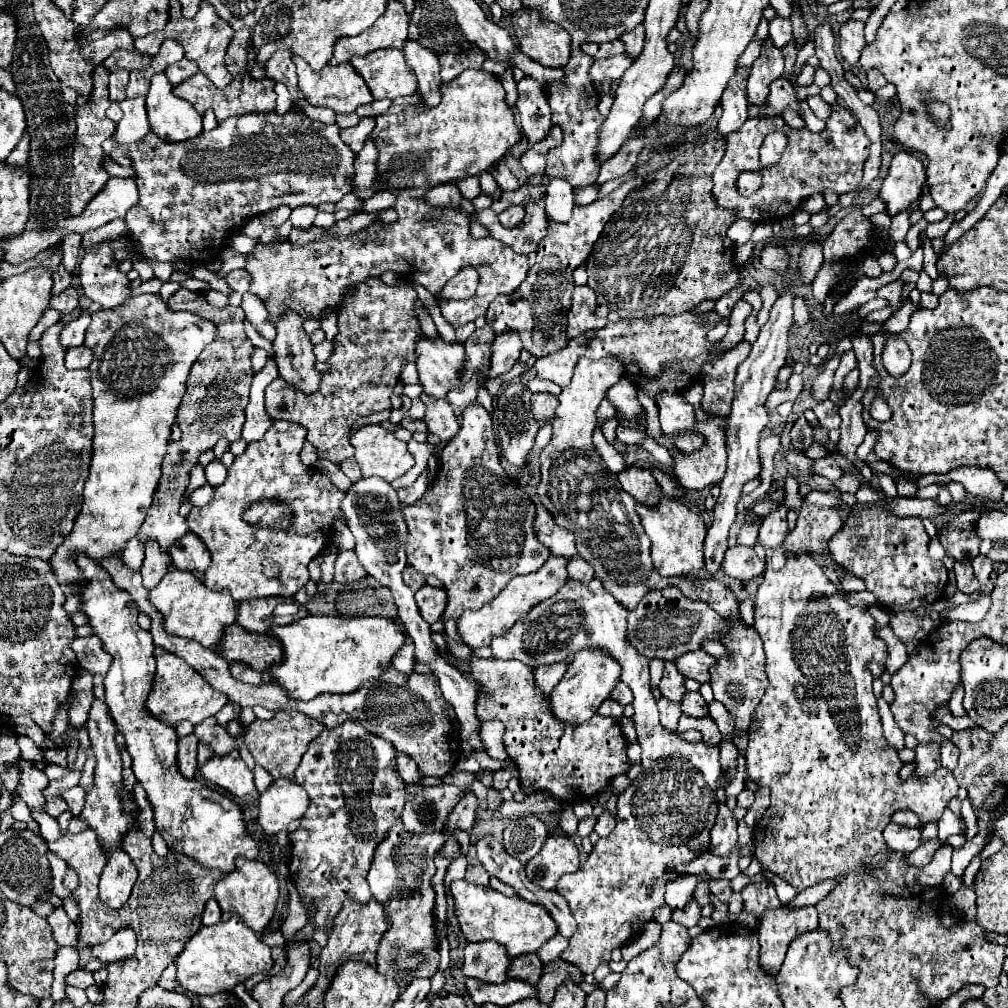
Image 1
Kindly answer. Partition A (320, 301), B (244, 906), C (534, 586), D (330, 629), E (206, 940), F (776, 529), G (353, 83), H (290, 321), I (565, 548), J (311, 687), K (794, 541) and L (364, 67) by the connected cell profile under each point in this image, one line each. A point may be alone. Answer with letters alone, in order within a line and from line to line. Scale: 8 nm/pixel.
A
B
C
D J
E
F
G
H
I
K
L

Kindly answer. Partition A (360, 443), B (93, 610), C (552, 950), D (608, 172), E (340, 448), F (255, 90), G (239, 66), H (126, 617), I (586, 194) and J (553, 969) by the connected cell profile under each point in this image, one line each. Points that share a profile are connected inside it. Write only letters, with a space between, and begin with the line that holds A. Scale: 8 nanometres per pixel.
A
B H
C
D
E
F G
I
J

